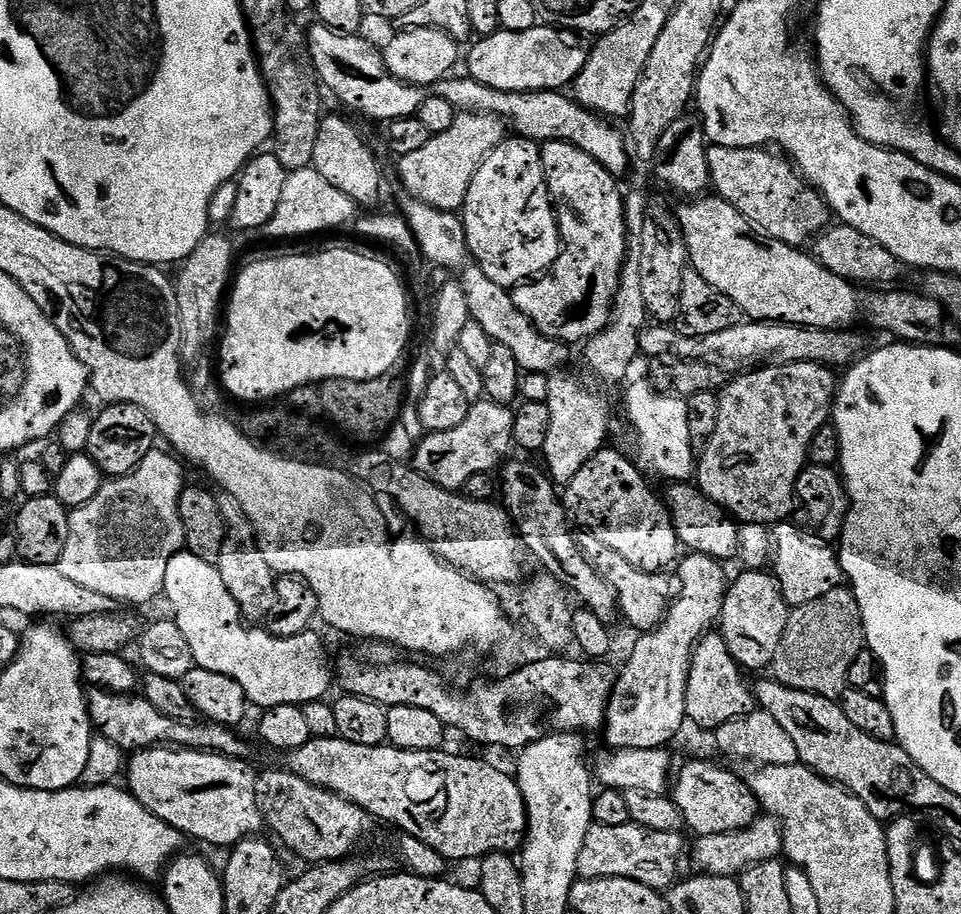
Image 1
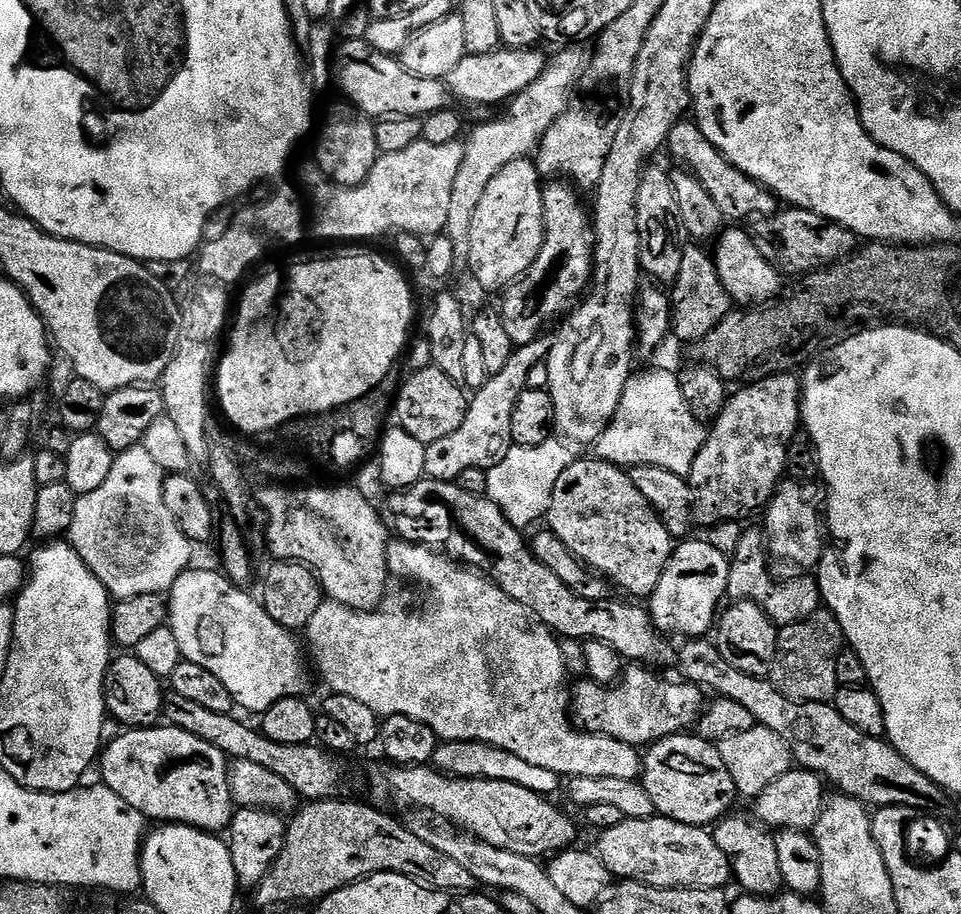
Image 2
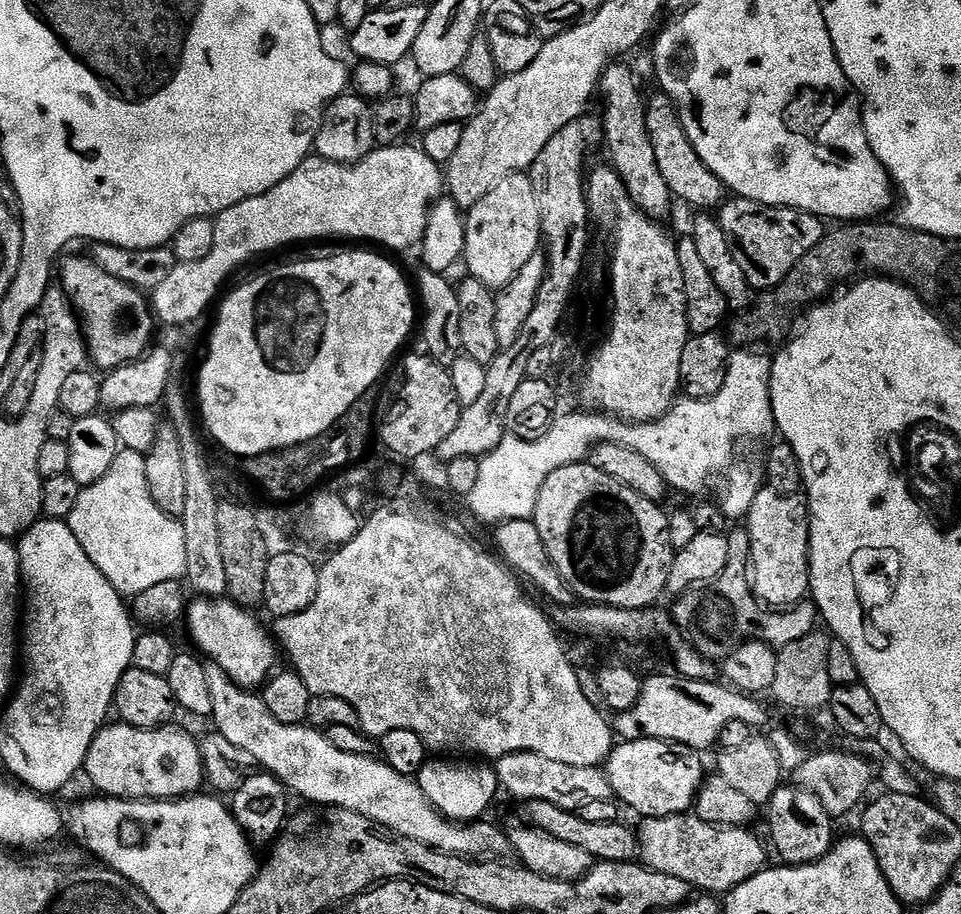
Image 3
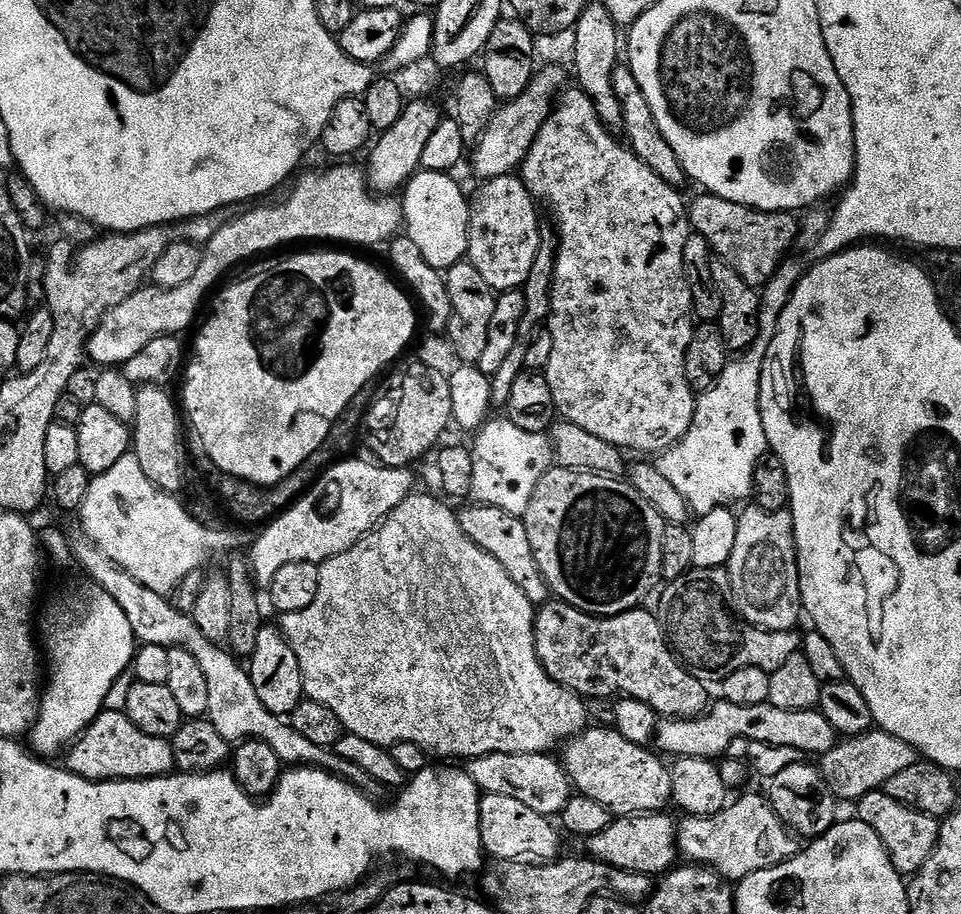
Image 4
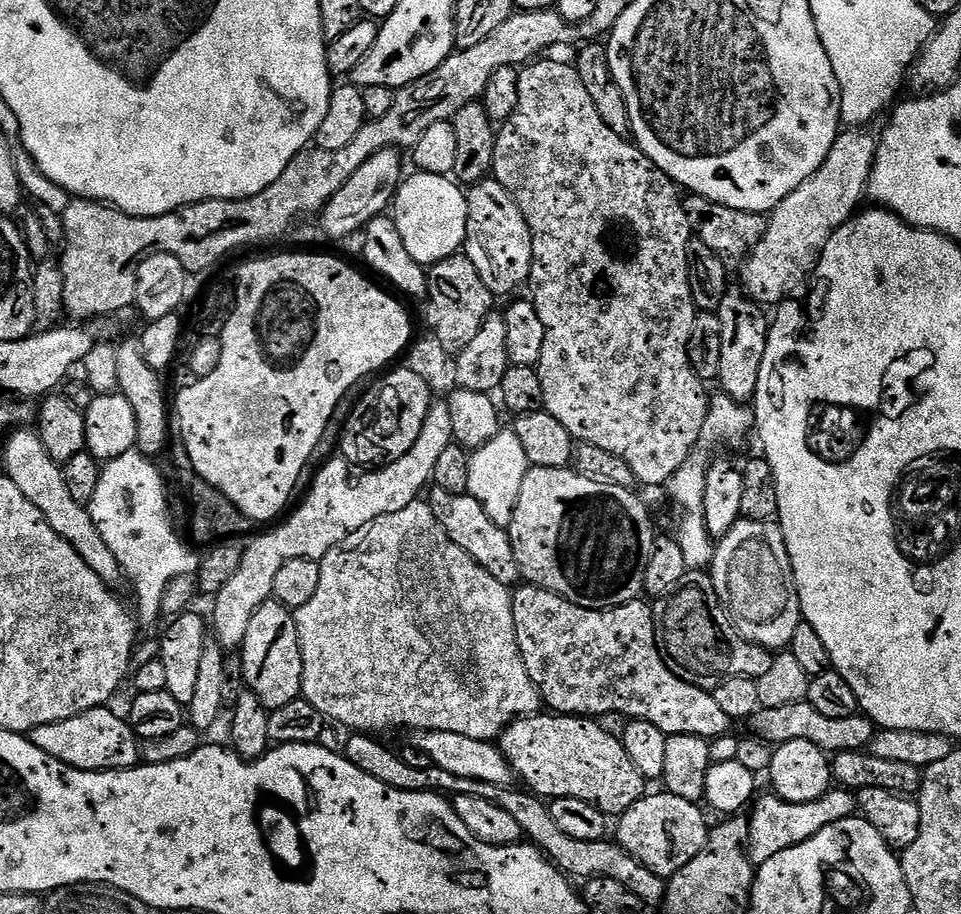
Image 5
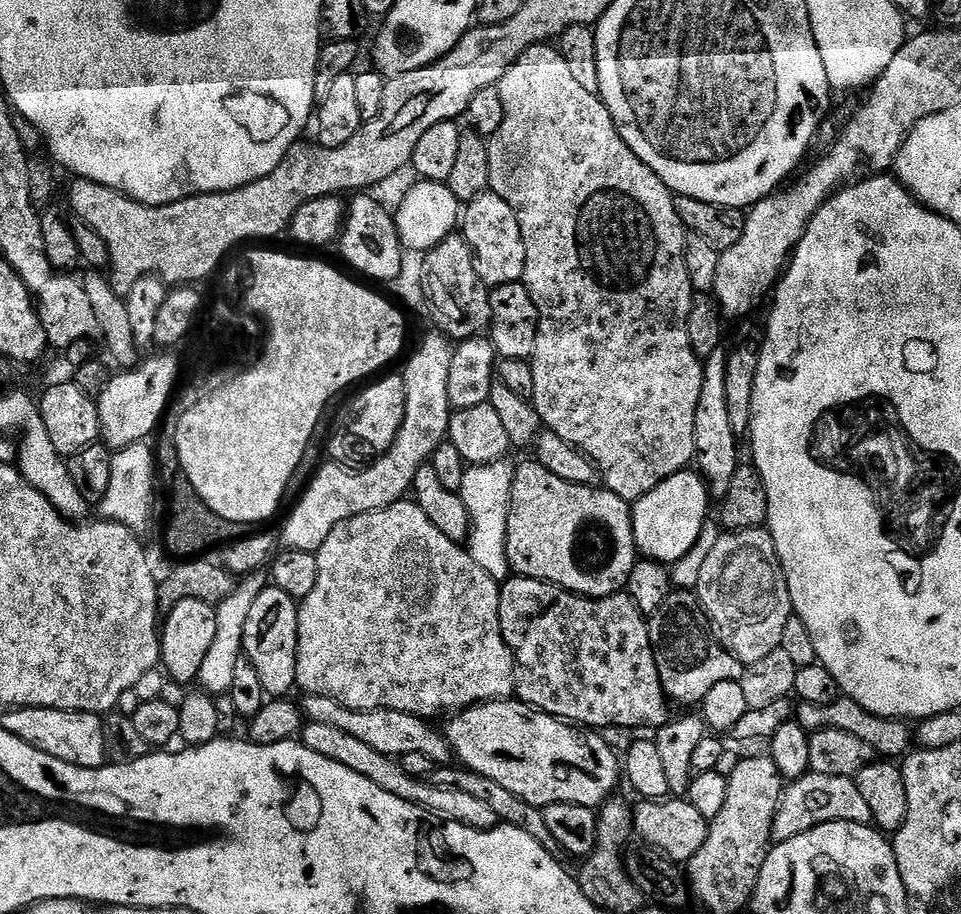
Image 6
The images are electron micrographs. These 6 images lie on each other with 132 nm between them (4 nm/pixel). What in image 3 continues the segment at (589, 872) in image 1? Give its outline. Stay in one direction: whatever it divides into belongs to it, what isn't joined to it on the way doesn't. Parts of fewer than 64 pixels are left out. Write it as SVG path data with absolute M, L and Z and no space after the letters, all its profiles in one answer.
M695 814L683 816L663 816L662 818L648 818L638 828L638 860L645 868L671 874L674 878L682 878L682 882L691 884L693 889L704 894L727 894L737 888L742 882L754 878L763 872L769 863L765 841L755 836L751 827L720 828L716 824L707 824L698 819Z

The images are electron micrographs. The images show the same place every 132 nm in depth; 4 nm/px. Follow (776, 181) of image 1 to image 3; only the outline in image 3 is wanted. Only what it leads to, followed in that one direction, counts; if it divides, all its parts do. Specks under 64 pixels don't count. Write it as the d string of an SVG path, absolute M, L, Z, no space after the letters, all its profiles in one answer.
M656 94L653 100L649 99L644 114L646 130L650 134L650 143L654 146L654 155L658 162L658 170L670 186L673 197L684 204L689 204L696 210L719 209L726 200L724 184L698 158L690 138L686 138L686 130L682 126L680 117L676 115L676 105L669 96Z

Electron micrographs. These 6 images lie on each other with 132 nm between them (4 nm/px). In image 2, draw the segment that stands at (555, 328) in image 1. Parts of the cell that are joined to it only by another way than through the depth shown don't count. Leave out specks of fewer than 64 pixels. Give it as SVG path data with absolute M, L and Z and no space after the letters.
M545 183L543 190L542 250L527 272L503 289L504 301L498 305L502 326L506 326L506 334L510 334L510 342L517 348L526 346L526 342L534 342L551 320L559 321L565 314L571 313L592 283L596 229L589 209L587 212L580 205L581 197L575 187L564 192L564 187L552 188Z

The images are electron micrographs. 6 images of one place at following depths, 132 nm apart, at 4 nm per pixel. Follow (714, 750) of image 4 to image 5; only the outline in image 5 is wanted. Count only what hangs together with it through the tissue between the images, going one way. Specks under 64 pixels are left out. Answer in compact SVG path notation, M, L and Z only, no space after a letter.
M806 702L777 708L761 708L752 715L750 727L769 746L798 742L798 738L806 738L806 742L814 742L814 746L818 746L823 752L829 754L858 752L867 749L871 745L872 737L878 731L877 725L863 714L857 714L850 718L825 718L824 715L818 714L818 710L814 710L814 706L810 706Z

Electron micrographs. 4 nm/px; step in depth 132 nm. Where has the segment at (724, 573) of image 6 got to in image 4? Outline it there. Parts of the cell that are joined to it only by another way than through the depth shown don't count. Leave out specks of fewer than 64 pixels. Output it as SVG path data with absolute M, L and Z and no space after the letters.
M749 506L743 513L738 516L738 539L734 541L734 554L730 554L726 565L728 570L728 583L730 585L731 595L734 597L734 608L740 619L748 621L749 624L764 628L767 632L791 632L797 627L800 616L802 620L802 605L800 602L800 571L798 570L798 562L796 561L796 539L794 538L794 522L792 521L792 513L788 510L762 510L755 506Z

